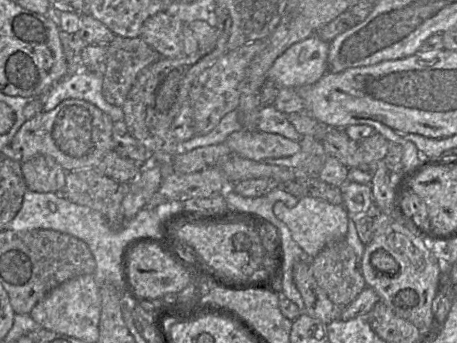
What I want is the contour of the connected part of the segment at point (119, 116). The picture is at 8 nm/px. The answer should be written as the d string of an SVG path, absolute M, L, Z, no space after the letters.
M80 70L59 81L42 97L43 112L54 110L67 99L81 99L90 102L108 114L115 121L123 121L122 107L108 103L102 94L103 73Z

